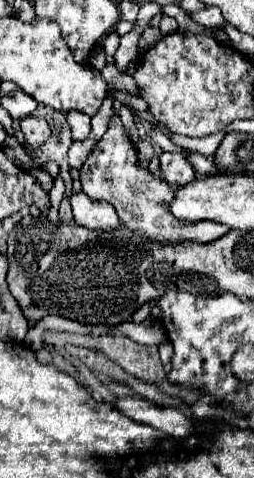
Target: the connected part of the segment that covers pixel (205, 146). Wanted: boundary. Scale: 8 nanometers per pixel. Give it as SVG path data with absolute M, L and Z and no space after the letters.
M229 126L221 132L217 132L217 134L209 134L209 136L203 136L203 138L189 138L189 136L181 136L181 134L169 134L169 138L171 138L173 144L177 144L181 148L189 148L193 152L211 156L217 150L217 138L223 138L227 132L229 132Z

